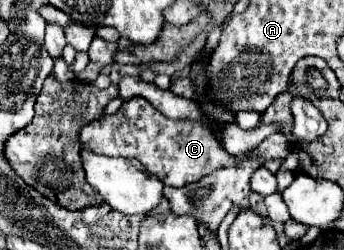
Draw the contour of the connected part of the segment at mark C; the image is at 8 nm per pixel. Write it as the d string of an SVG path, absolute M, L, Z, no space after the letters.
M133 97L121 105L113 115L105 115L85 125L79 133L81 149L107 155L137 159L149 173L157 175L163 185L183 187L194 183L214 170L236 162L236 156L227 153L205 125L193 121L173 121L161 115L147 99Z

